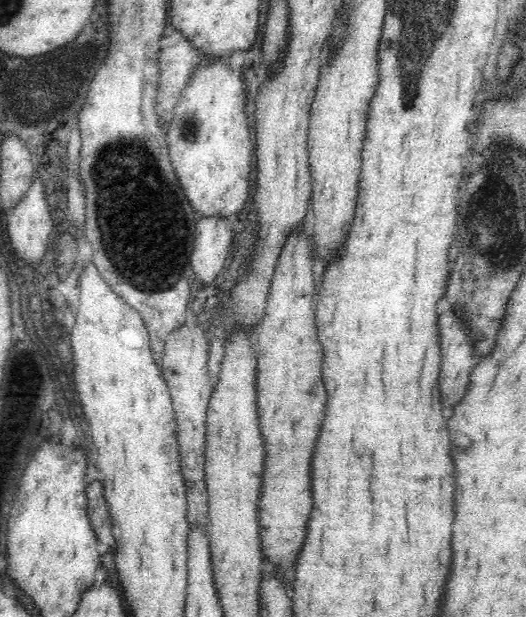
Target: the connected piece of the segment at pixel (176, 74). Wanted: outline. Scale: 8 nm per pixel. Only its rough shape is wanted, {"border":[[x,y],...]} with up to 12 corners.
{"border":[[188,39],[159,52],[155,110],[171,122],[174,106],[206,56]]}

